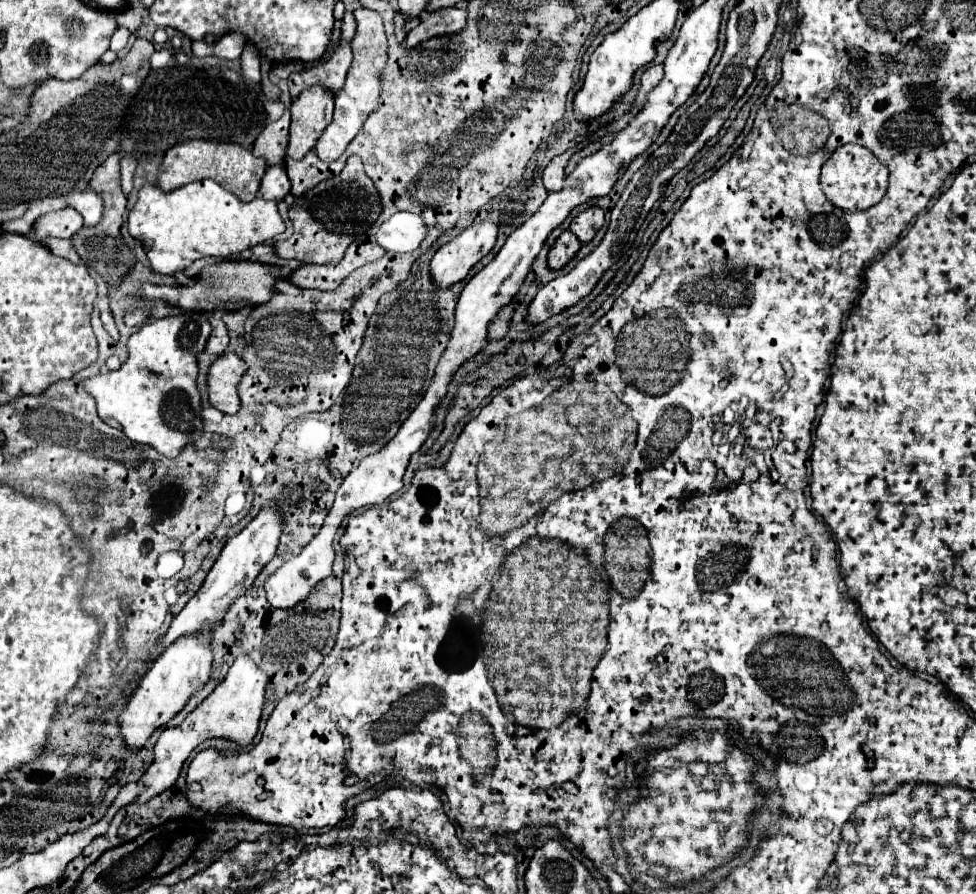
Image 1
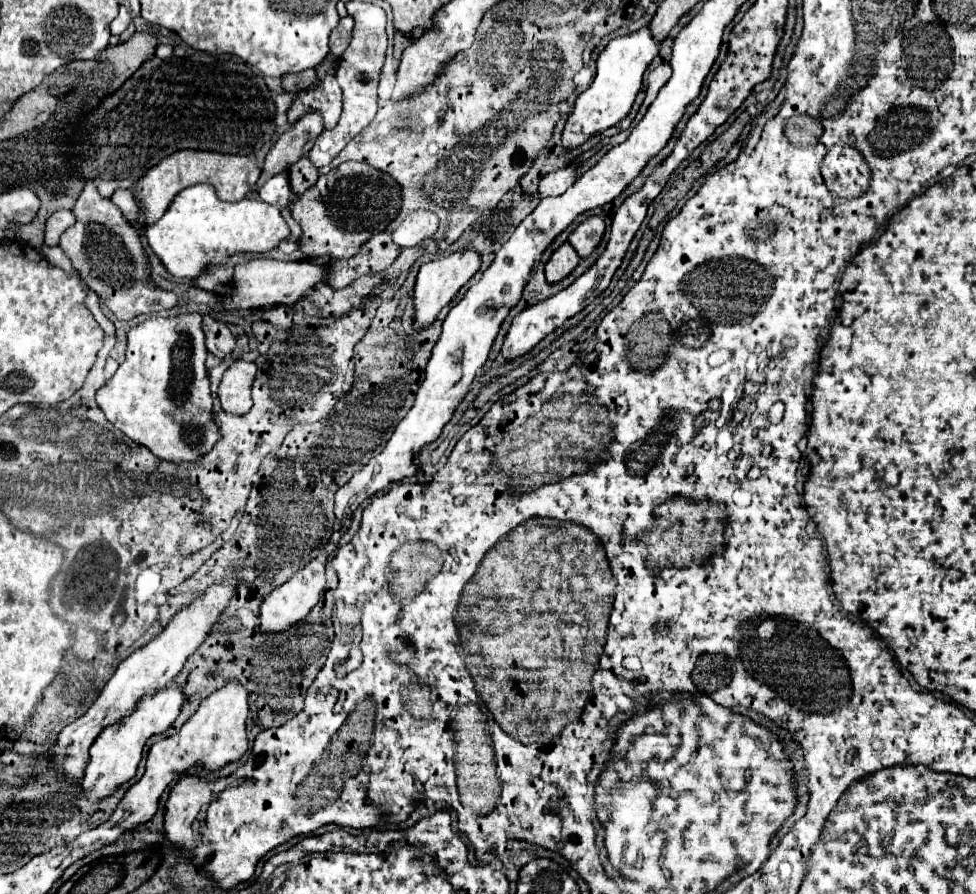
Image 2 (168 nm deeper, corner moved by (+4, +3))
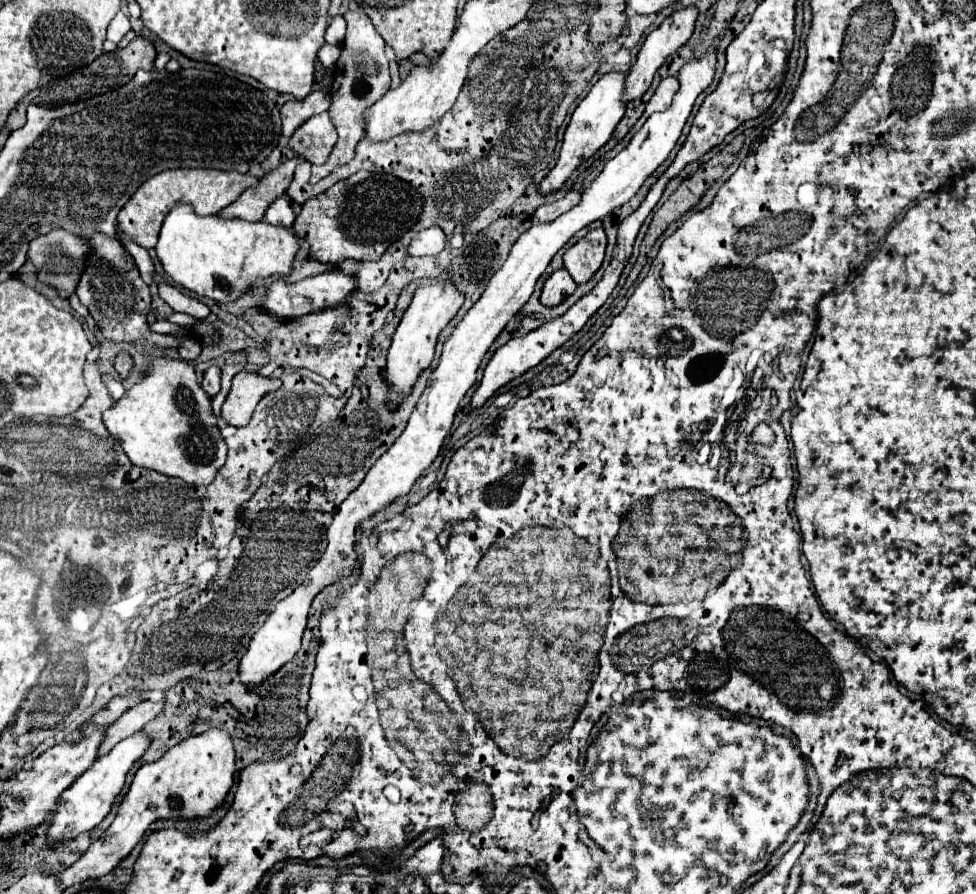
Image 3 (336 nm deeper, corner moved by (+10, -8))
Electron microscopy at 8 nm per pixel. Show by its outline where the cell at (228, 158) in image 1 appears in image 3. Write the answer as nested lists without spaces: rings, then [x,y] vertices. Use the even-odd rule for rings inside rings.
[[[172,169],[150,177],[140,189],[128,199],[124,209],[118,213],[120,229],[132,237],[144,249],[152,249],[158,241],[160,225],[168,211],[178,203],[190,203],[198,215],[216,215],[230,203],[234,203],[248,187],[256,185],[258,179],[250,173],[238,171],[216,171],[216,169]]]

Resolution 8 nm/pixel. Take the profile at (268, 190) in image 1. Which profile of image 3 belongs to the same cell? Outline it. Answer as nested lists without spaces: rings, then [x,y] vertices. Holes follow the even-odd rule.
[[[278,197],[276,201],[272,201],[272,205],[266,209],[264,213],[264,221],[268,221],[270,225],[282,225],[282,227],[292,227],[296,215],[292,211],[292,201],[288,197]]]

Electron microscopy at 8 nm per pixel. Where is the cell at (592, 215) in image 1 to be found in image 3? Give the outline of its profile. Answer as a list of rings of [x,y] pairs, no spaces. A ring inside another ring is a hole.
[[[592,229],[564,253],[564,267],[576,283],[586,283],[602,265],[606,253],[604,229]]]

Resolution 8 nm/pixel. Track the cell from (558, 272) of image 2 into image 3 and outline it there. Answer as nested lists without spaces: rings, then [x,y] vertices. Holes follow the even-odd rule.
[[[562,267],[562,269],[554,271],[554,273],[546,279],[544,289],[542,289],[542,295],[540,295],[540,301],[542,301],[542,305],[554,307],[554,305],[558,305],[564,297],[568,297],[574,289],[576,289],[576,281],[572,281],[570,273]]]

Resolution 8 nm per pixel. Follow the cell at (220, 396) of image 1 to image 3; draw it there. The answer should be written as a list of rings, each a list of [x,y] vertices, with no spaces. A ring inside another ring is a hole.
[[[240,371],[232,379],[230,393],[222,405],[222,419],[234,427],[248,425],[258,401],[268,391],[274,391],[280,385],[282,385],[280,379],[270,379],[270,377],[262,377],[258,373]]]

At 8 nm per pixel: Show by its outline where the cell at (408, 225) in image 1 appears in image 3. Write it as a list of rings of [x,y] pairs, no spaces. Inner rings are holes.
[[[430,227],[430,229],[424,229],[420,231],[412,241],[410,245],[406,247],[408,255],[436,255],[444,249],[444,243],[446,243],[446,235],[440,227]]]

